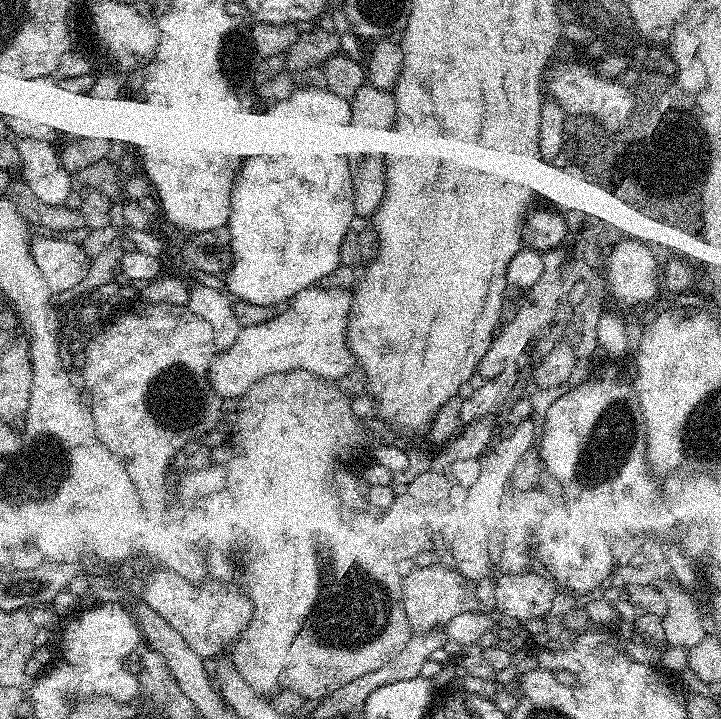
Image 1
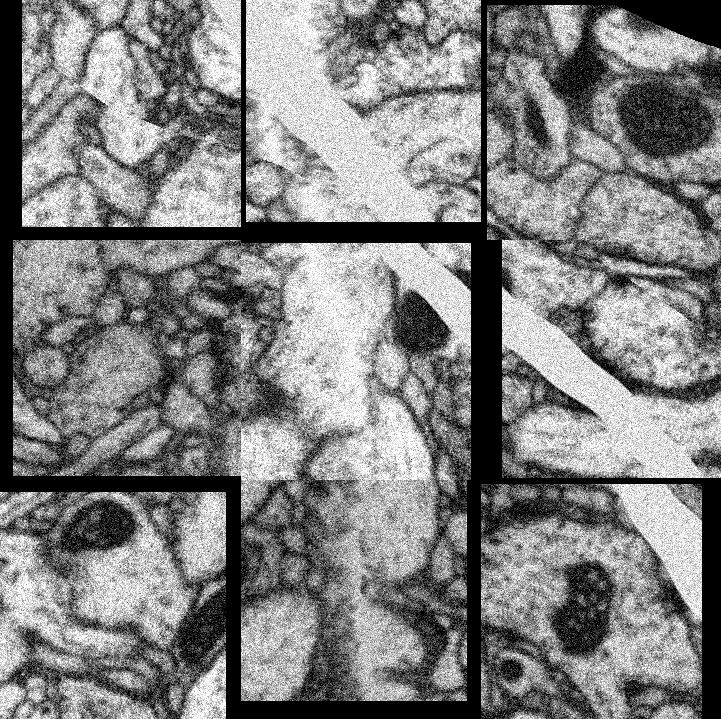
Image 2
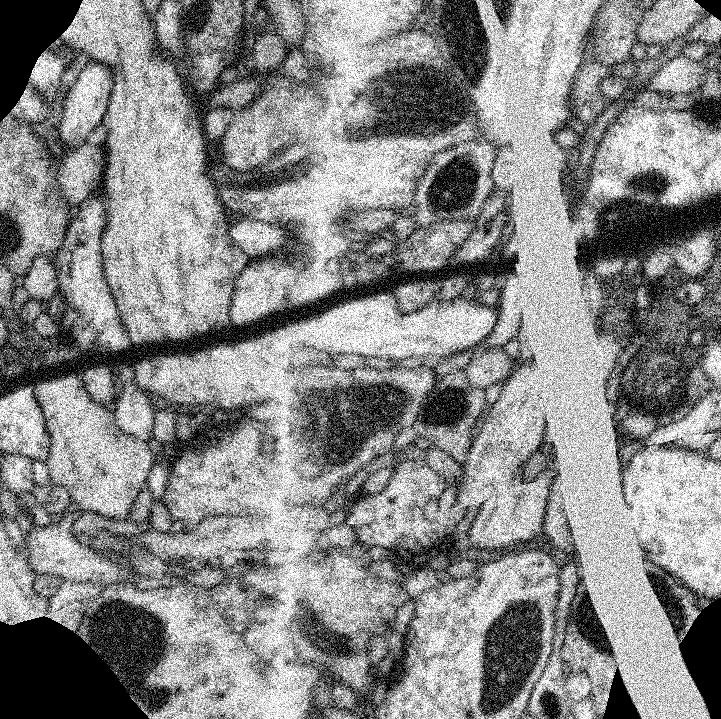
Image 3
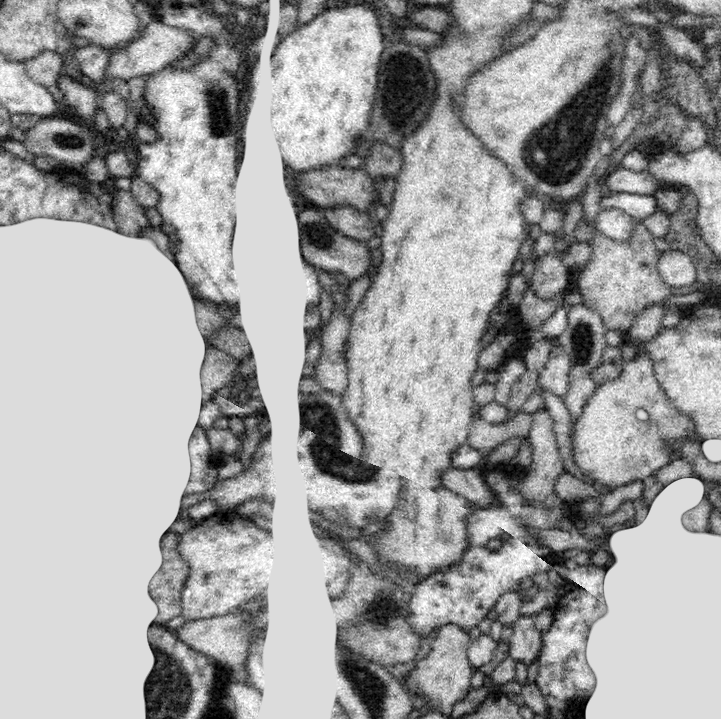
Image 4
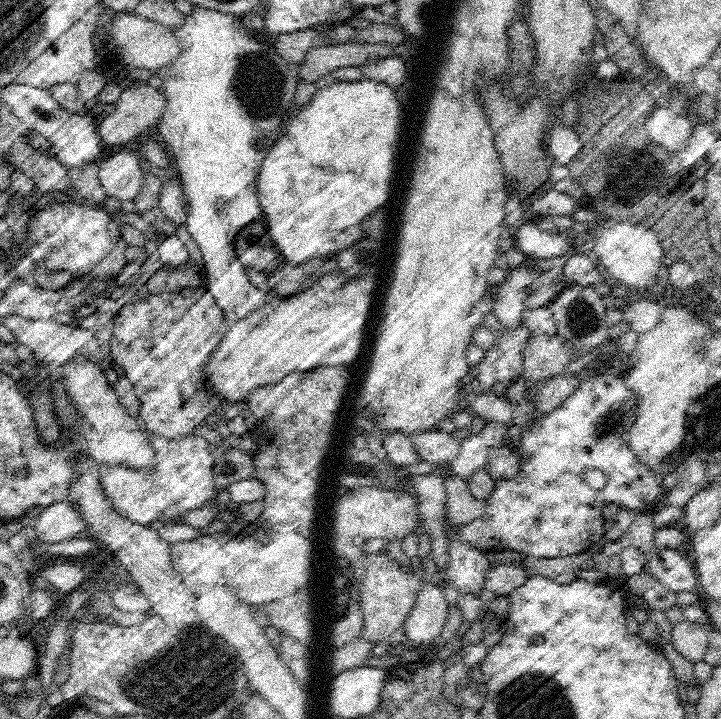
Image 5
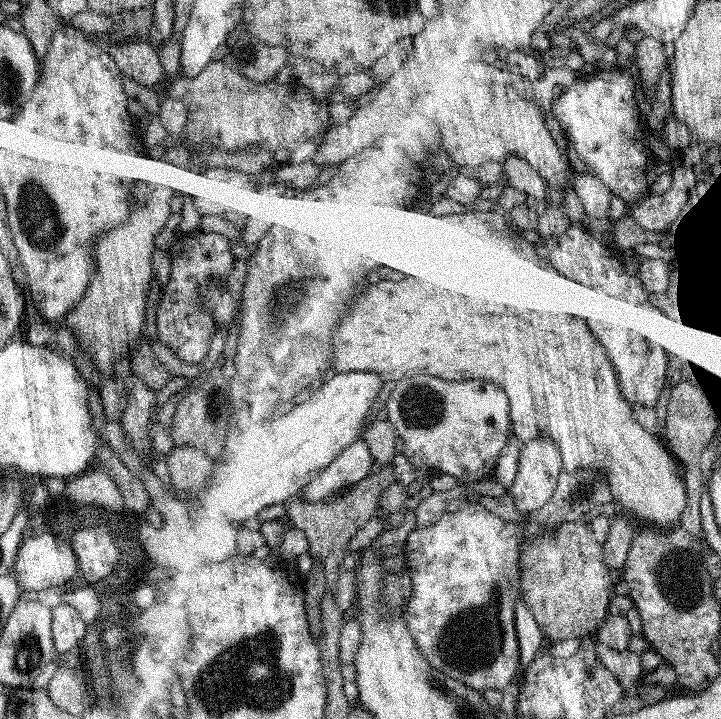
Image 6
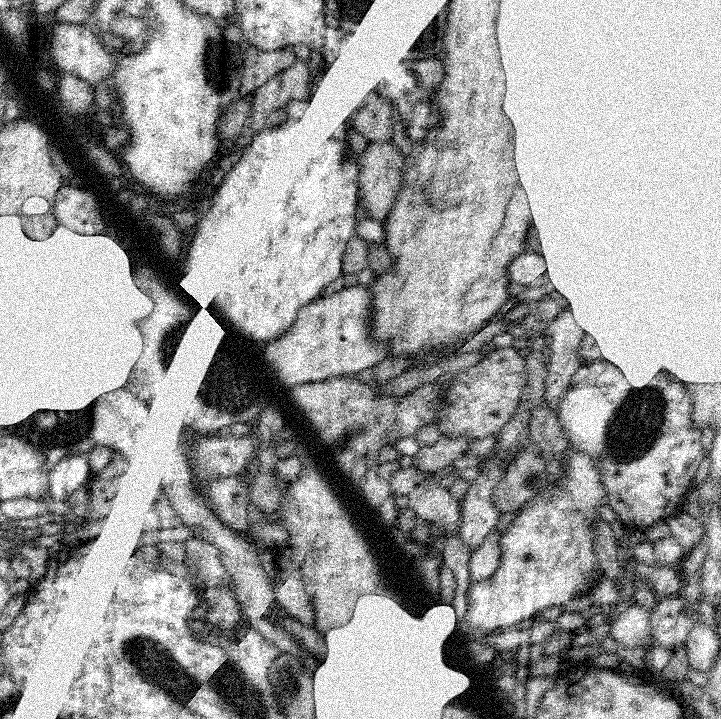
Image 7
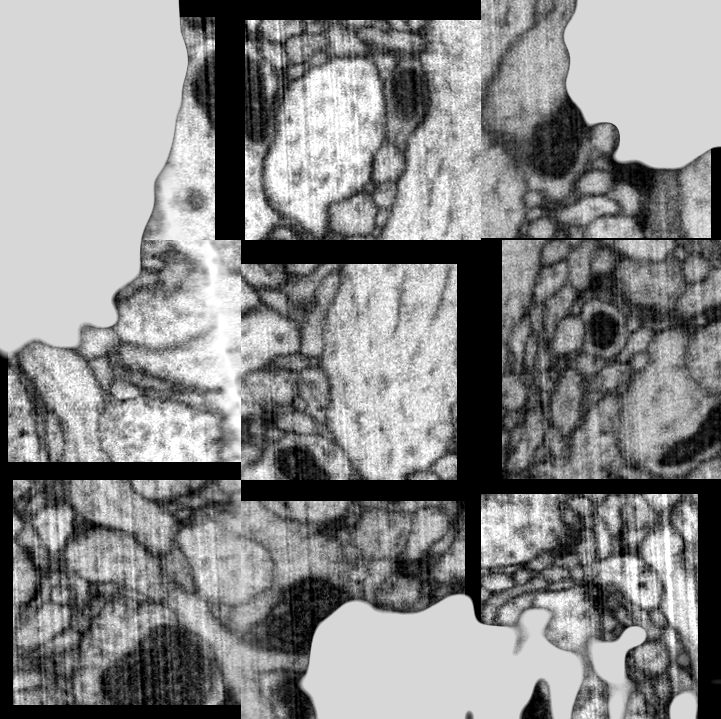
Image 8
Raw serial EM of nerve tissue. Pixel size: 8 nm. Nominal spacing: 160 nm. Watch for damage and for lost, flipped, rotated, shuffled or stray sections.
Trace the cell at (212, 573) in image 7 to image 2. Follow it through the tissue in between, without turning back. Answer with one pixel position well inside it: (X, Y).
(546, 211)

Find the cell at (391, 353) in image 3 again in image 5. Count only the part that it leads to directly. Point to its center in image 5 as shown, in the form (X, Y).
(227, 95)

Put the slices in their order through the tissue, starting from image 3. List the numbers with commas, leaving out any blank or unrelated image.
3, 6, 2, 4, 8, 5, 1, 7

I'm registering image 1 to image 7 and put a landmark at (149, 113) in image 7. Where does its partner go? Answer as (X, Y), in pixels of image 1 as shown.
(179, 88)

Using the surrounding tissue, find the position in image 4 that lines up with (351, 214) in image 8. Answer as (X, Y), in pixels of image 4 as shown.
(354, 195)

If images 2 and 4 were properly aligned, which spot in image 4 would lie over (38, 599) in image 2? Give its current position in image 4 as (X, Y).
(578, 61)

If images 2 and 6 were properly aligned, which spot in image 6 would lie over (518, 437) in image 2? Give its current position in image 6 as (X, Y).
(357, 522)

